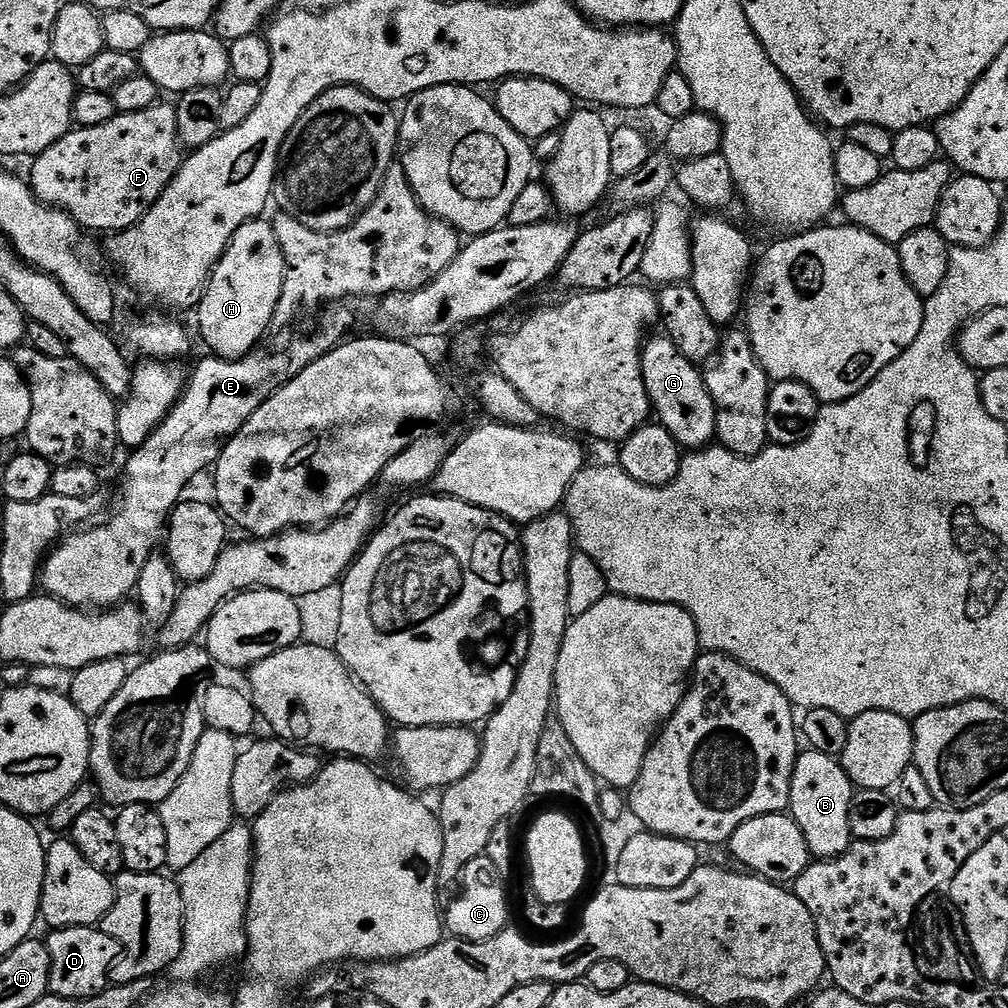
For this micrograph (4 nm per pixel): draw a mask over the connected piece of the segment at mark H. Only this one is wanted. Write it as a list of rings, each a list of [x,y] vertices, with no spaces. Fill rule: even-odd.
[[[264,218],[248,220],[228,243],[223,258],[217,262],[216,269],[212,271],[206,294],[200,299],[194,312],[197,322],[200,323],[200,336],[208,347],[207,351],[211,355],[221,356],[227,360],[241,360],[242,357],[257,351],[259,344],[256,343],[267,334],[272,319],[277,319],[276,307],[280,301],[283,285],[284,252],[280,249],[271,223]]]

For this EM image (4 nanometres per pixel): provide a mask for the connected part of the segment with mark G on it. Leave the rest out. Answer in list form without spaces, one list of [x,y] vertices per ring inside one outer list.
[[[659,334],[647,341],[640,354],[642,378],[658,422],[684,450],[703,450],[716,440],[716,407],[704,381],[704,372],[674,346],[667,335]]]

